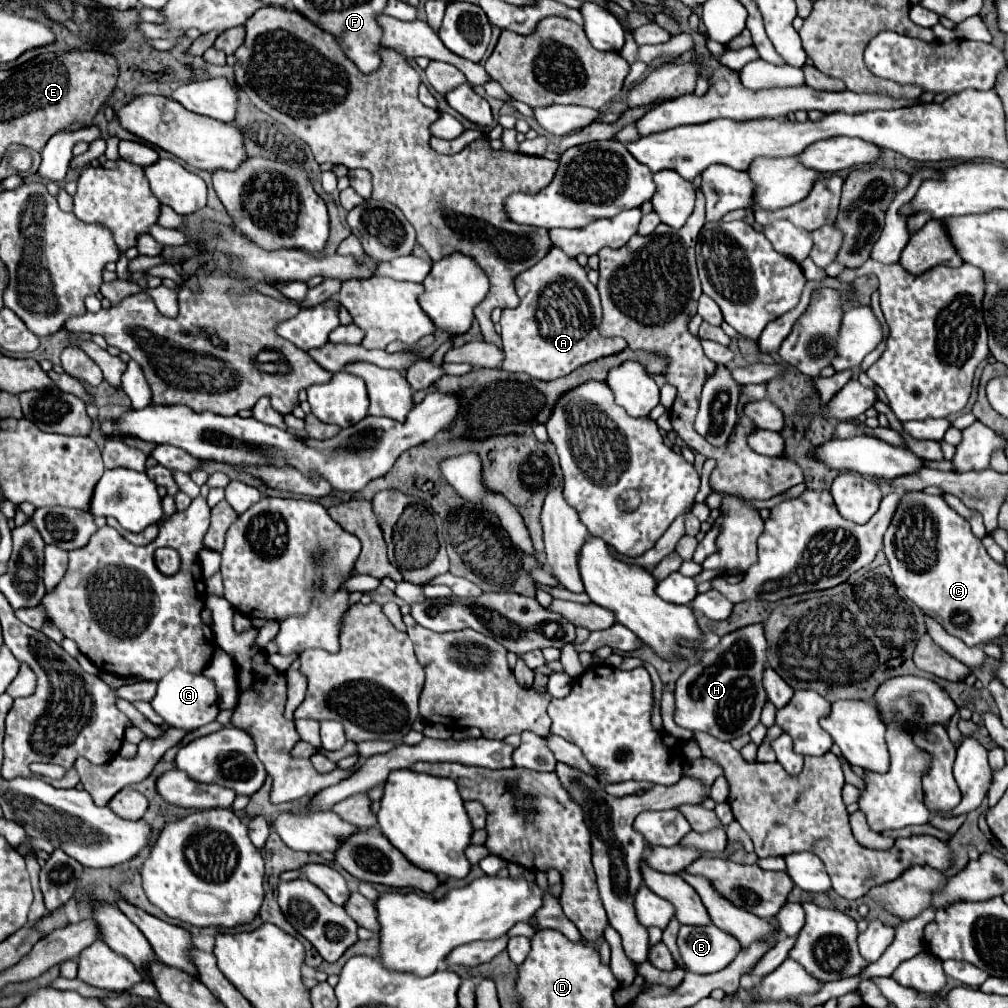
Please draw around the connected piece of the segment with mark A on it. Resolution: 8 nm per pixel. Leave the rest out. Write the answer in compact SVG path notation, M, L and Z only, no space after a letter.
M551 249L545 259L523 271L515 279L515 291L521 299L519 307L503 309L499 321L503 329L505 371L551 381L569 375L589 361L619 353L627 347L621 337L605 339L599 335L603 313L597 287L587 279L587 271L577 263L577 259L563 255L563 251Z

